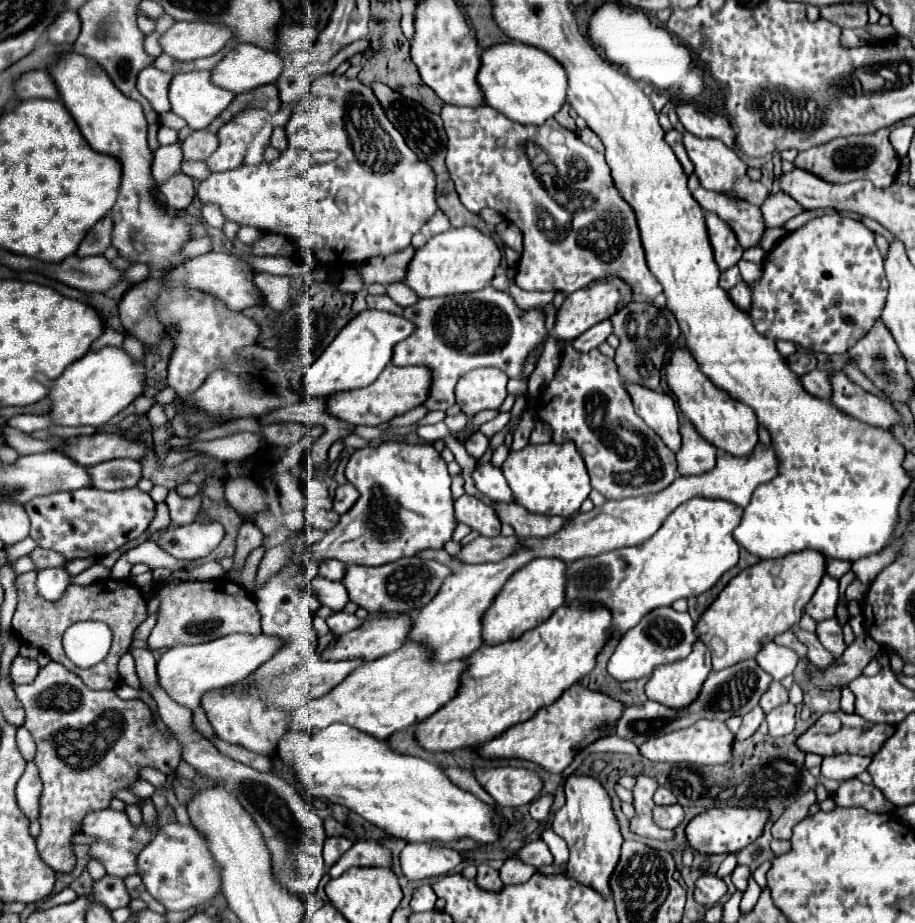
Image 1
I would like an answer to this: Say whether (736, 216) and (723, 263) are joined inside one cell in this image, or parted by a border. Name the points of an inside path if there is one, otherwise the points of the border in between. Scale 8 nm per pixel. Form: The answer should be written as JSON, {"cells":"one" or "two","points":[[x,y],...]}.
{"cells":"two","points":[[705,212],[715,213],[721,220],[727,221],[727,224],[730,224],[734,230],[738,243],[745,250]]}

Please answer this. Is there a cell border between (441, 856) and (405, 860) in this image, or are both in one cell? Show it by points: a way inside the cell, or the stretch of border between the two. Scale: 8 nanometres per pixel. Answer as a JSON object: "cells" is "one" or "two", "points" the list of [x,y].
{"cells":"one","points":[[410,857]]}

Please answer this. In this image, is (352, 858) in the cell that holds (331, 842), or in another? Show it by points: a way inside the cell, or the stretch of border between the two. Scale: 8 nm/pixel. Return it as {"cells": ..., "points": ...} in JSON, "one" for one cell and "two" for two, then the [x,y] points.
{"cells":"two","points":[[327,870],[330,870],[334,863],[337,863],[338,859],[352,847],[353,842]]}

